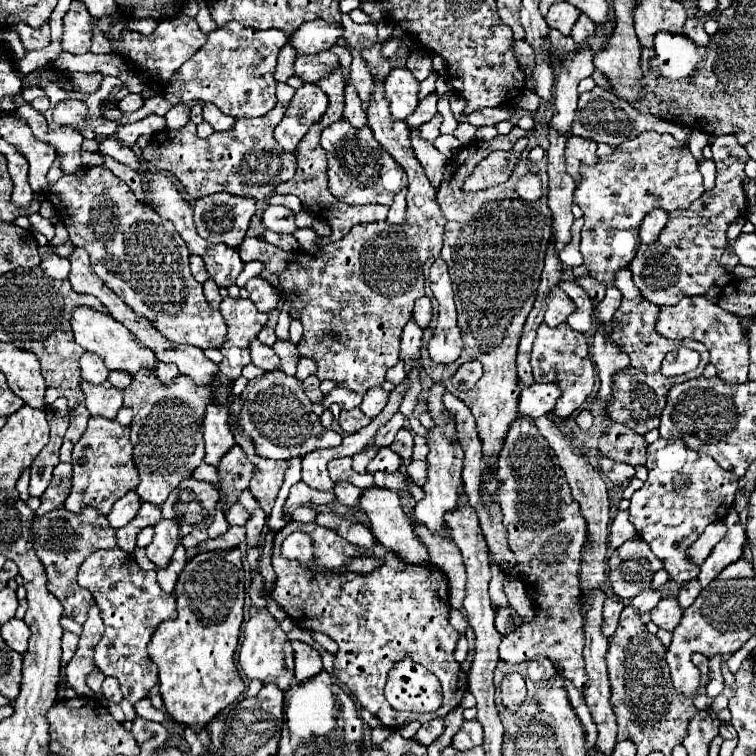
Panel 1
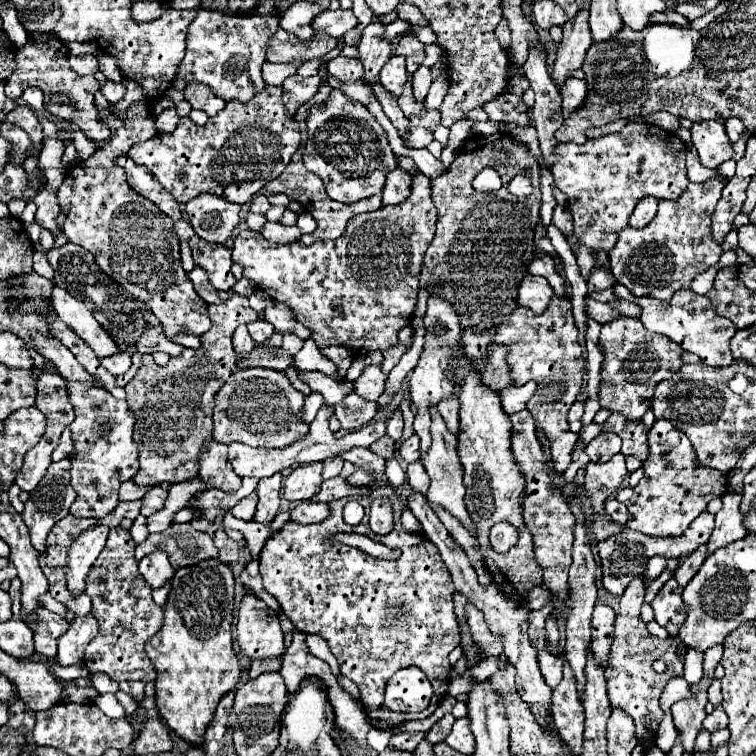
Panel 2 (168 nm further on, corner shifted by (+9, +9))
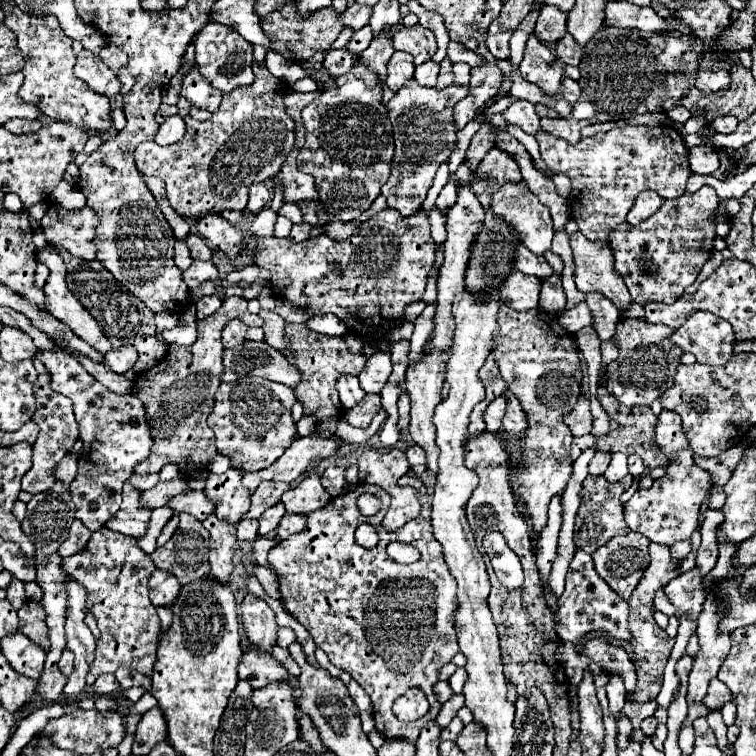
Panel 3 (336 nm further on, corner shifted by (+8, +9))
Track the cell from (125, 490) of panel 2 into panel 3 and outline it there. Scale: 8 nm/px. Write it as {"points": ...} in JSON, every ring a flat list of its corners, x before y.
{"points":[[133,475,131,479,129,479,129,485,131,487,135,487,137,491,147,491,147,489,153,489,155,485,157,485,157,481,159,481,159,475,149,475,149,477,139,477,139,475]]}

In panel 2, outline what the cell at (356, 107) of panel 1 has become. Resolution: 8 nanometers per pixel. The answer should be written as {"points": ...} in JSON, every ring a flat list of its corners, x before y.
{"points":[[342,55,328,61,326,69,330,75,334,75,340,81,356,81,364,75,364,67,360,65,358,59,350,59,350,57,342,57]]}

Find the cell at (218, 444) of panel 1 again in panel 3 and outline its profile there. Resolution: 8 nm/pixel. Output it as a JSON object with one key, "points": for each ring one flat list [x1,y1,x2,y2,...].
{"points":[[238,470,238,475,213,475,209,473,207,485,205,485,205,495,209,501,213,501,215,513,221,519,229,519,233,523,239,523,241,515,249,509,251,493,245,491,241,485,242,475]]}

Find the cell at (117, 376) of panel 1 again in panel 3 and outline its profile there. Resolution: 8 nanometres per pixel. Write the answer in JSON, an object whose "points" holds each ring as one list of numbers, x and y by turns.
{"points":[[121,347,121,349,111,349,105,353,103,363,115,371,115,373,127,373,137,361,137,351,133,347]]}

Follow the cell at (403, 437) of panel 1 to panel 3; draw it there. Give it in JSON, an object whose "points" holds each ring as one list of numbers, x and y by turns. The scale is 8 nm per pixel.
{"points":[[403,393,399,397,399,423,397,423,397,429,399,433,405,433,409,427,409,395]]}

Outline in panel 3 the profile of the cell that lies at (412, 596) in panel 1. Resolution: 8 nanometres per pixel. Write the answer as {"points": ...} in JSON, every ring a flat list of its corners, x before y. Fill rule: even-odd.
{"points":[[403,475,401,485,411,485,417,489,417,497,421,501,421,509,427,509,427,517,419,515,405,523,401,529,387,533,379,527,379,543,373,549,365,549,355,541,355,529,359,523,381,523,385,509,389,505,389,493,383,491,377,485,361,483,355,491,343,493,335,499,331,499,325,507,317,509,307,519,307,527,295,535,289,535,281,543,277,543,269,551,269,571,277,575,279,581,279,593,283,607,311,633,317,647,321,647,329,661,341,669,345,669,371,697,373,701,373,719,379,733,385,737,403,737,409,741,417,741,417,733,421,733,423,725,433,721,441,709,441,703,435,699,433,685,439,681,439,671,445,663,453,659,455,653,459,653,455,631,455,609,457,609,456,590,457,585,441,553,439,541,433,537,431,531,431,495,427,493,425,485,415,475],[363,493,375,495,383,505,381,511,373,517,365,517,361,509,357,507,357,497],[391,541,409,543,415,549,419,549,421,557,417,563,411,565,399,565,395,563,387,553,385,547],[419,685,425,687,425,695,429,699,429,711,425,717,403,723,391,713,393,701,405,693,405,689]]}

